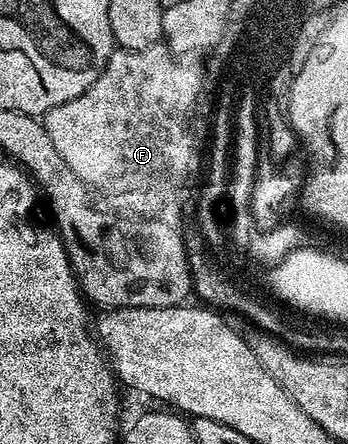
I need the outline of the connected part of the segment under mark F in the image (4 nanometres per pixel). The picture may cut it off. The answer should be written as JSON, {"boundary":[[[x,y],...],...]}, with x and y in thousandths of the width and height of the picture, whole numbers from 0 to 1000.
{"boundary":[[[471,97],[417,110],[328,108],[299,155],[233,214],[124,257],[135,304],[147,304],[158,340],[181,349],[181,367],[193,367],[270,437],[293,435],[362,482],[408,489],[460,482],[460,471],[517,430],[520,414],[543,399],[543,378],[555,372],[543,270],[560,264],[549,214],[580,191],[583,173],[560,149],[532,137],[540,135],[500,126]]]}

